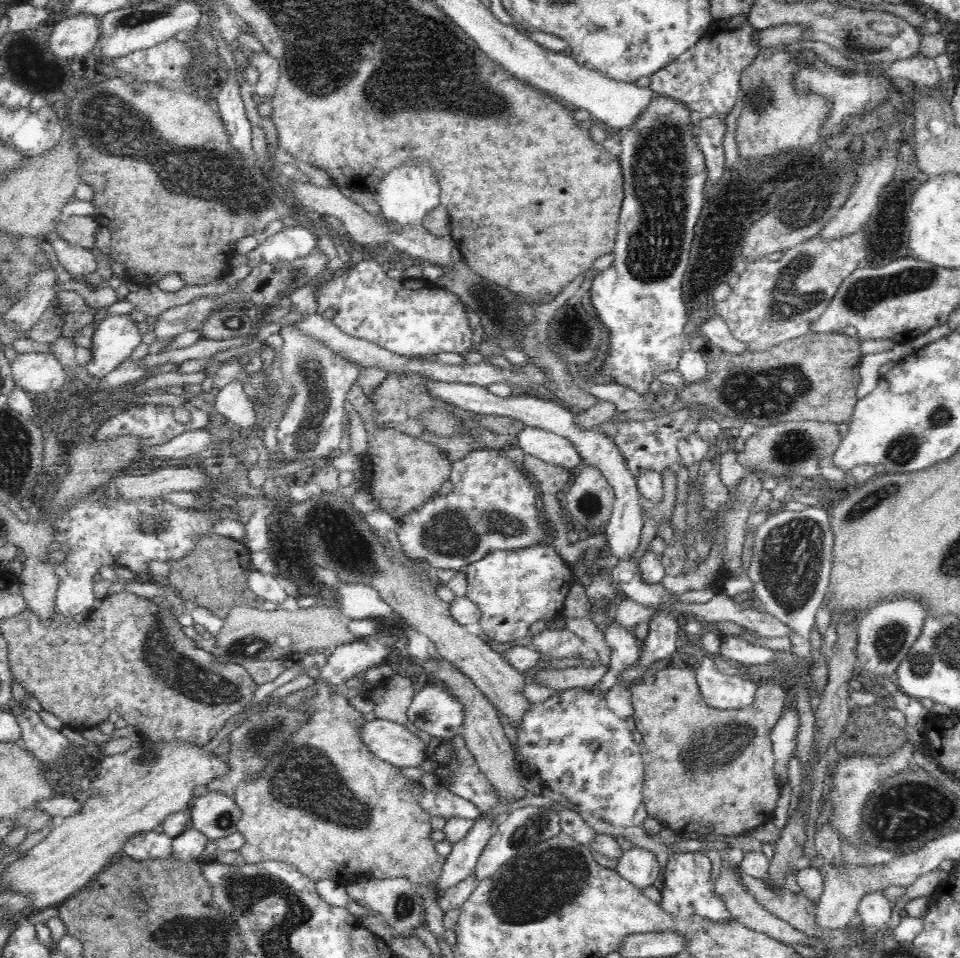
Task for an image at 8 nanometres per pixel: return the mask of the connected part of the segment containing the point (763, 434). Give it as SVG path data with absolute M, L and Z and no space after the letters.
M802 420L782 422L759 428L744 441L744 450L736 452L737 461L748 473L754 473L762 479L774 477L795 480L799 476L804 480L821 480L819 463L831 457L838 449L843 436L838 425L832 421Z

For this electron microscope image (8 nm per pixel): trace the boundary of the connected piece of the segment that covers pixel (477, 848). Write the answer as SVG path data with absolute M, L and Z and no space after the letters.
M490 817L480 819L475 822L470 832L453 846L451 853L446 856L440 879L433 885L439 895L448 892L450 888L454 888L456 884L473 875L478 856L482 854L484 846L496 831L492 826L494 820Z

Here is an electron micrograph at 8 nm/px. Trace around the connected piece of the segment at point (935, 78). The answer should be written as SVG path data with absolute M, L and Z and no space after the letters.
M918 53L914 57L898 60L890 64L889 74L892 77L907 78L917 84L936 86L940 82L940 72L932 57Z

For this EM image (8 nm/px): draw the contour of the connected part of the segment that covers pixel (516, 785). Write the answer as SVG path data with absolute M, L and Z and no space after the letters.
M413 658L412 663L416 662L426 670L430 680L444 683L451 693L458 698L458 700L464 705L465 715L463 725L459 728L459 732L465 738L467 747L472 751L472 754L476 757L479 769L484 776L493 784L496 788L499 796L504 796L504 800L508 804L516 802L521 798L530 796L529 792L522 785L520 774L514 767L515 765L515 750L512 747L512 743L506 736L502 724L498 721L498 713L495 706L489 701L489 698L484 695L481 690L475 685L475 683L467 676L463 676L458 671L458 667L448 662L446 659L440 659L439 661L422 660Z

